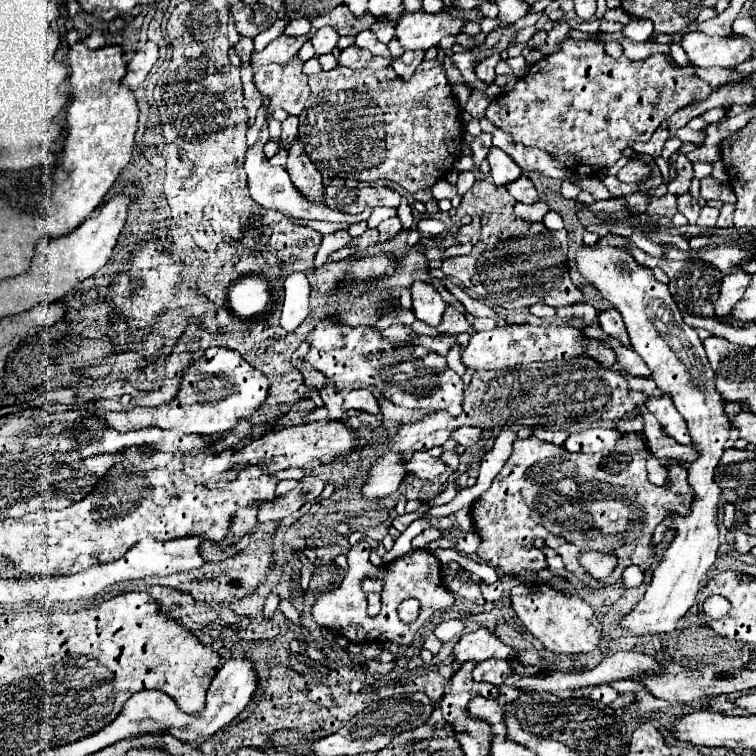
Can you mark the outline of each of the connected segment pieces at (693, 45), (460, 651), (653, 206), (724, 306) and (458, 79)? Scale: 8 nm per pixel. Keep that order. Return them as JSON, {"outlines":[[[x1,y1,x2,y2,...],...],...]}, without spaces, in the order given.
{"outlines":[[[688,32,682,36,682,48,694,66,702,68,734,68,752,58,752,44,740,36,706,36,702,32]],[[480,628,476,632,464,634,456,644,454,644,454,660,458,664,464,662,484,662,490,658,496,660,506,660,510,656,512,648,506,646,500,638,496,638,490,630]],[[666,194,662,198,652,198,648,202,648,210,646,214,660,214,666,218,672,218,676,214,676,196,674,194]],[[730,272,724,276,722,280,722,288,720,288,720,298,714,302,714,312,716,316,724,318,732,312,734,304,744,296,744,290,748,286,748,274,746,272]],[[445,57,444,66,446,66,446,76,448,76,448,82,450,82,452,86,456,86,456,84,466,84,466,82,464,82,464,78,462,78,462,74,460,74,460,70,452,64,450,57]]]}

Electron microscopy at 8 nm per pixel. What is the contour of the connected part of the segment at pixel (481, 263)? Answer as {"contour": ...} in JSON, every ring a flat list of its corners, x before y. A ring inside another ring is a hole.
{"contour":[[476,180,468,194,464,194,462,204,458,206,458,216,478,216,482,212,488,212,488,224,482,226,480,242,474,244,470,254,446,258,442,260,442,272,448,278,456,278,464,288,480,296,484,302,488,302,494,308,522,308,532,304,548,304,548,306,570,306,582,302,582,292,572,284,568,274,568,232,548,230,542,222,526,222,520,216,514,214,514,198,506,188,496,188,494,184,486,180]]}

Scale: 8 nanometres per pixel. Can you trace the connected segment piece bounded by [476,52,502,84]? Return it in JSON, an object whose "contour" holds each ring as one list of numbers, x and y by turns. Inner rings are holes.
{"contour":[[496,52,496,54,492,54,490,58,486,58,484,62,480,62,480,64,476,66,476,76,478,76,482,82,492,84,492,82,494,82,494,78,496,78,494,68,496,68,496,64,498,64,500,60,502,60,502,58,500,58,500,54,498,54,498,52]]}

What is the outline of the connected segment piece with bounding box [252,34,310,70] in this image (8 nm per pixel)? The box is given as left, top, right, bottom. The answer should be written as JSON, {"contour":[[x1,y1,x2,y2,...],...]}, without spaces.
{"contour":[[278,36,276,40,272,40,262,52,256,52,252,56,252,70,264,66,264,64,270,64,270,62,276,62,276,64,288,64,294,56,298,56,300,48,304,42,308,42,310,38,308,36,298,36,298,38,292,38,292,36]]}

